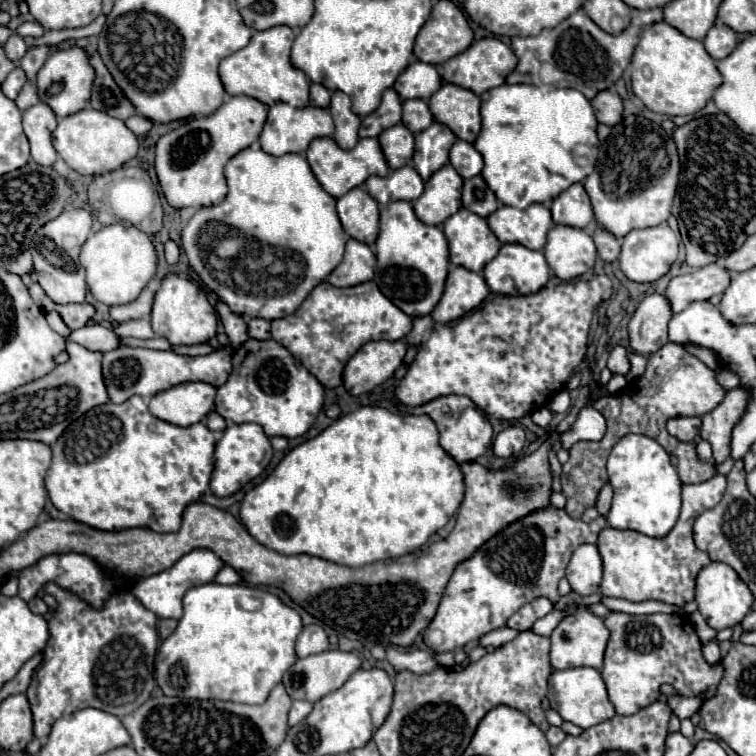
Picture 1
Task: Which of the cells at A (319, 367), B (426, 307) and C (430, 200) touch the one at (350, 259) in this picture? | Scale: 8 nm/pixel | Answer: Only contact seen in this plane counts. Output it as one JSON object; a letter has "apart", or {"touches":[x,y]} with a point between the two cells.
{"A":{"touches":[347,286]},"B":{"touches":[375,262]},"C":"apart"}

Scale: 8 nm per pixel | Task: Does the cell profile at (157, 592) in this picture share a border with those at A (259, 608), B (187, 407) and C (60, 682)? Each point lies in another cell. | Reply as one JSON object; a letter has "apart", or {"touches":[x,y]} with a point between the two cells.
{"A":{"touches":[186,591]},"B":"apart","C":{"touches":[142,603]}}

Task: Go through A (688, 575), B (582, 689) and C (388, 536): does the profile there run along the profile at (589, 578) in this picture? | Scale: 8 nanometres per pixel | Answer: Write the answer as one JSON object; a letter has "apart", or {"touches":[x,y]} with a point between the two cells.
{"A":{"touches":[601,566]},"B":"apart","C":"apart"}

